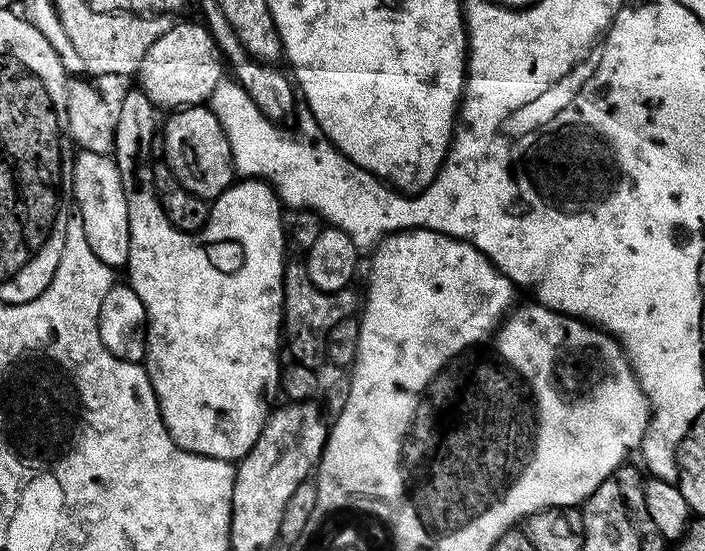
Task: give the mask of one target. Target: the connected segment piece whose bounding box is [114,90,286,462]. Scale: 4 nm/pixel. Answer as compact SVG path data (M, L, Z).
M139 90L128 92L120 100L120 108L116 112L116 146L114 159L118 166L118 174L122 178L122 190L126 194L126 210L128 211L128 229L130 230L130 254L126 265L127 283L142 298L142 306L146 306L148 315L148 350L146 353L146 367L148 377L152 383L152 389L156 395L156 401L160 404L160 413L164 419L164 425L168 427L168 433L174 438L174 442L187 452L193 452L199 456L209 456L219 460L231 460L239 462L244 455L258 442L258 434L262 434L264 422L270 415L268 408L268 391L275 389L280 383L282 363L280 364L280 348L282 352L282 321L284 318L284 240L286 244L286 220L280 211L282 205L275 188L266 180L254 180L251 178L237 179L226 189L222 195L211 201L208 210L208 221L201 226L199 232L183 232L178 230L166 218L166 214L160 205L160 199L156 197L156 190L152 187L153 165L136 164L140 152L144 152L152 144L152 139L158 136L157 113L146 98L146 94Z

